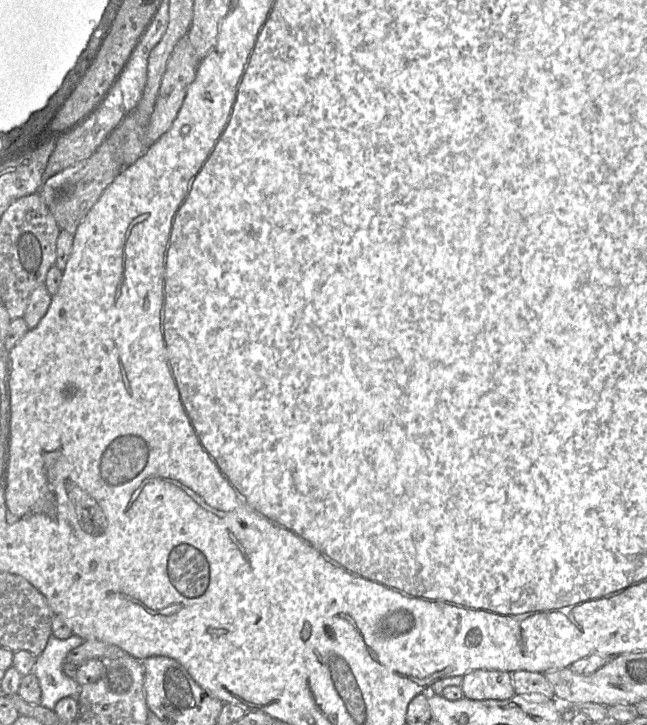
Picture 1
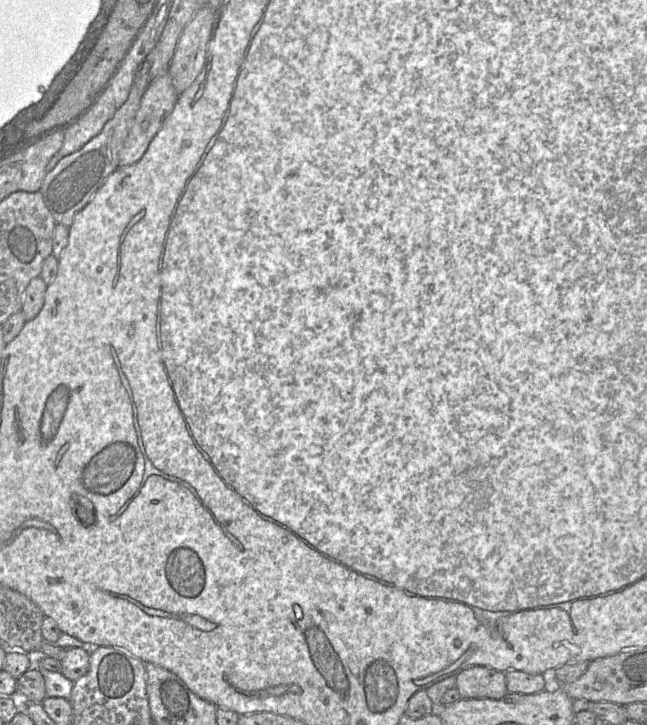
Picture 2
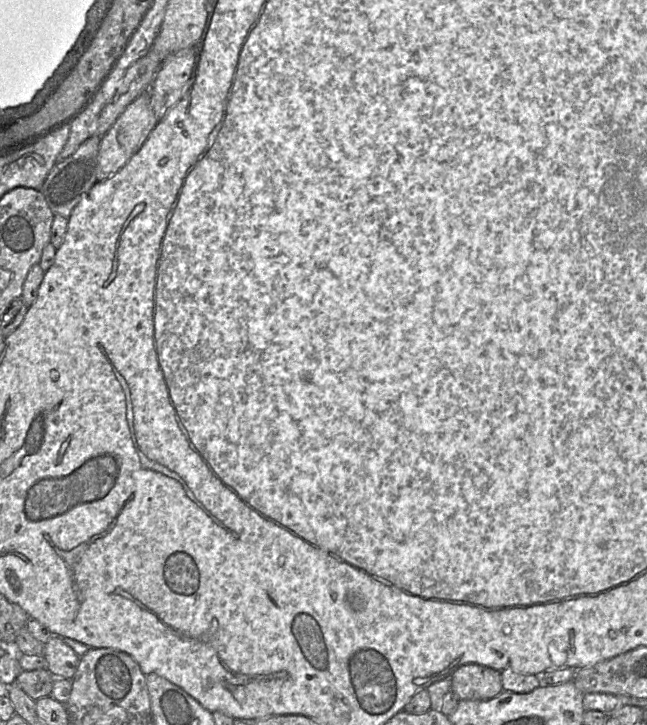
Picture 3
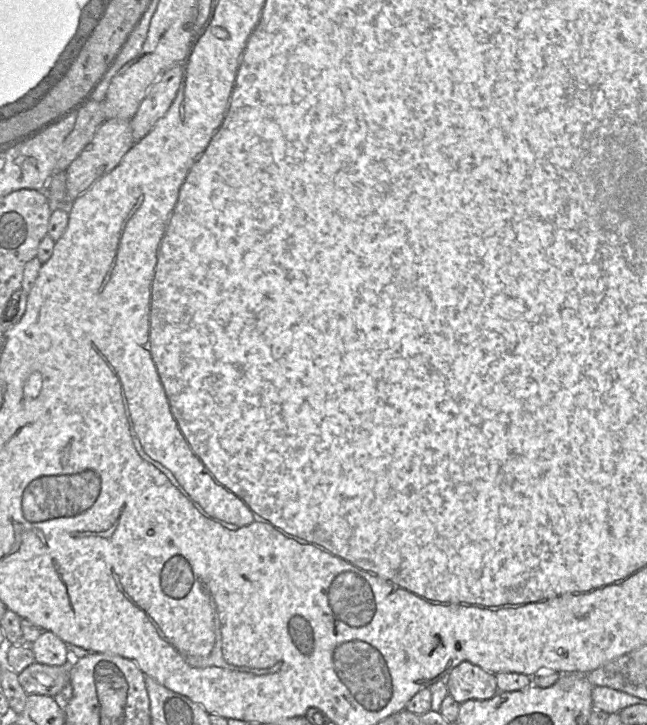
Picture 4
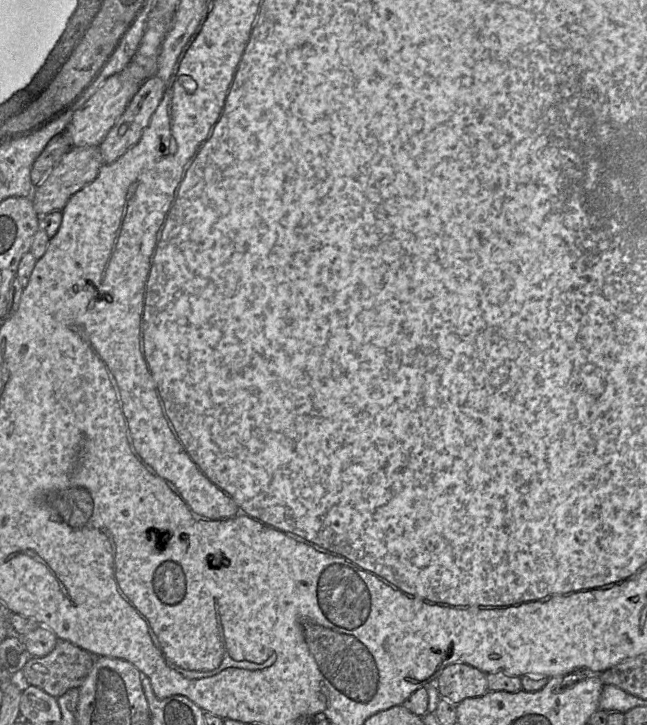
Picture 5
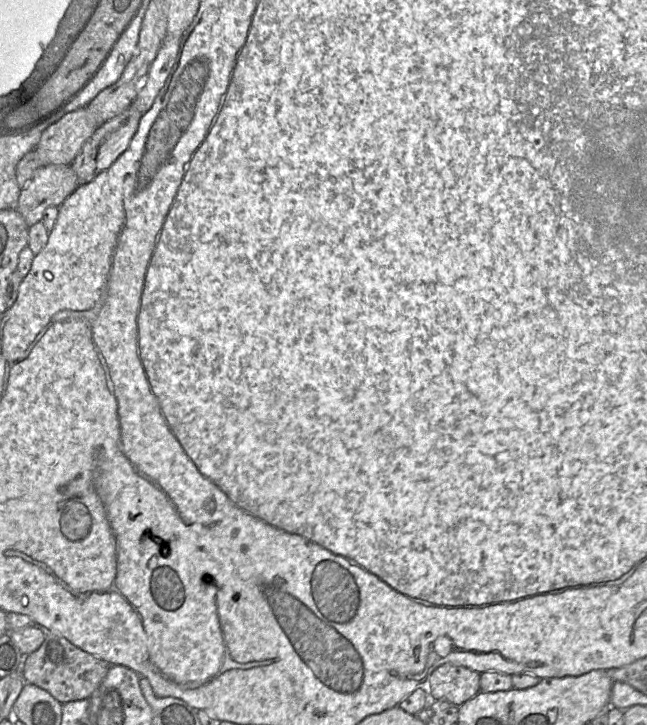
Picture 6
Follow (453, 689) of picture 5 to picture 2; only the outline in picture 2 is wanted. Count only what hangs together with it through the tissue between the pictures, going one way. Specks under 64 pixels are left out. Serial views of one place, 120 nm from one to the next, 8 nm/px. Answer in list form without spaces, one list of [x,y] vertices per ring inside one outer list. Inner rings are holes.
[[[472,666],[459,672],[455,688],[460,699],[500,699],[509,693],[505,673],[483,666]]]

